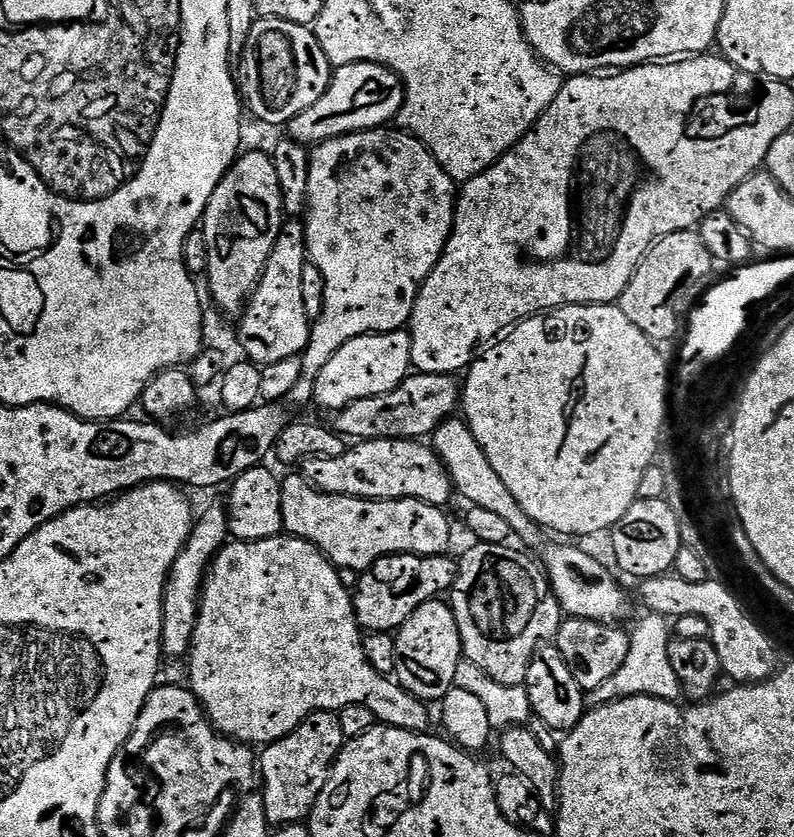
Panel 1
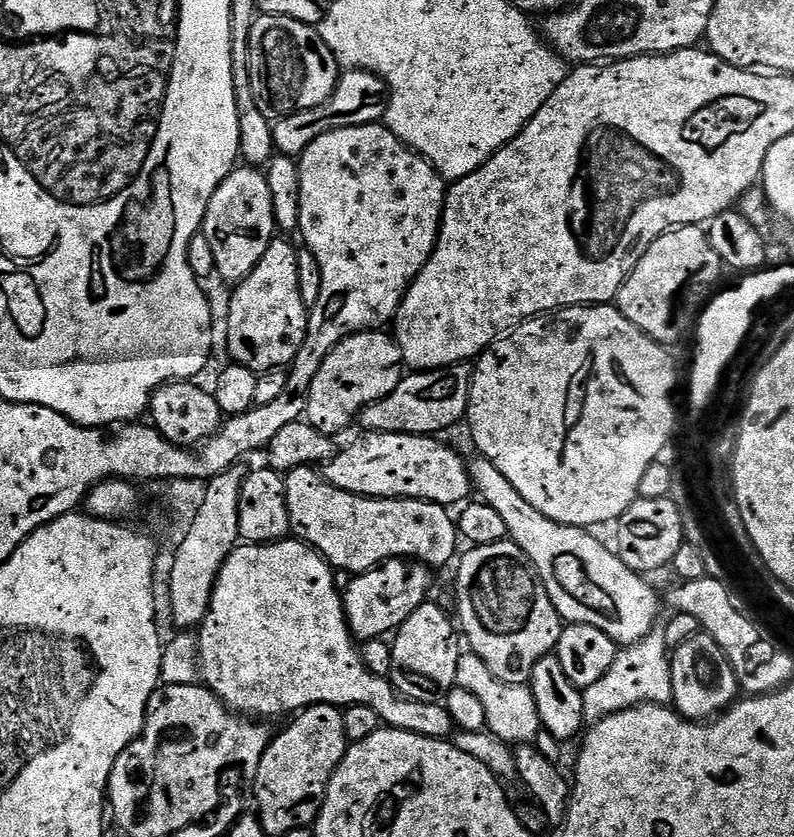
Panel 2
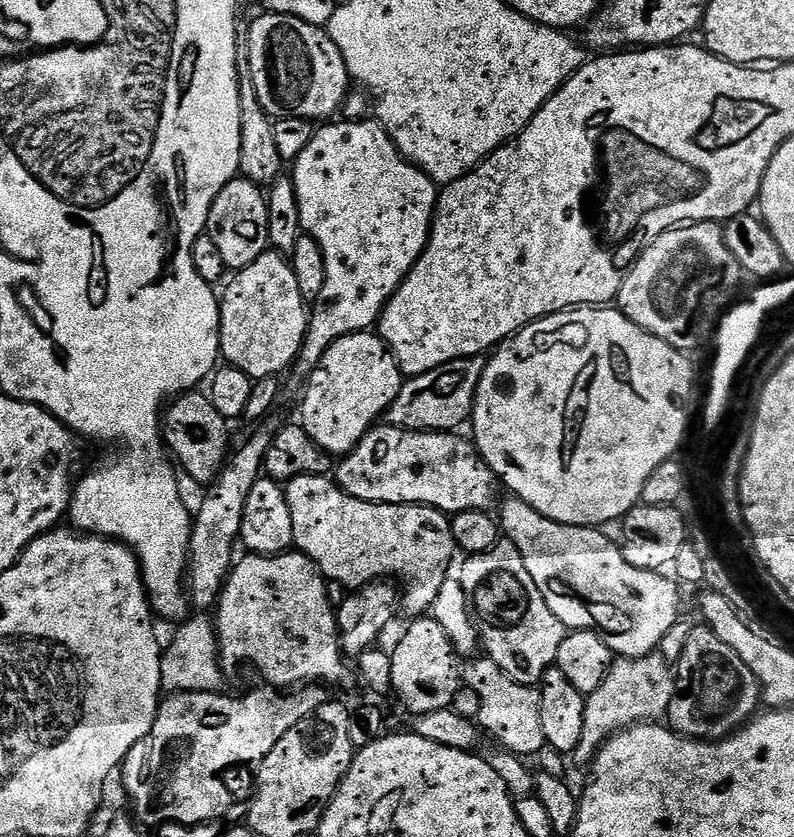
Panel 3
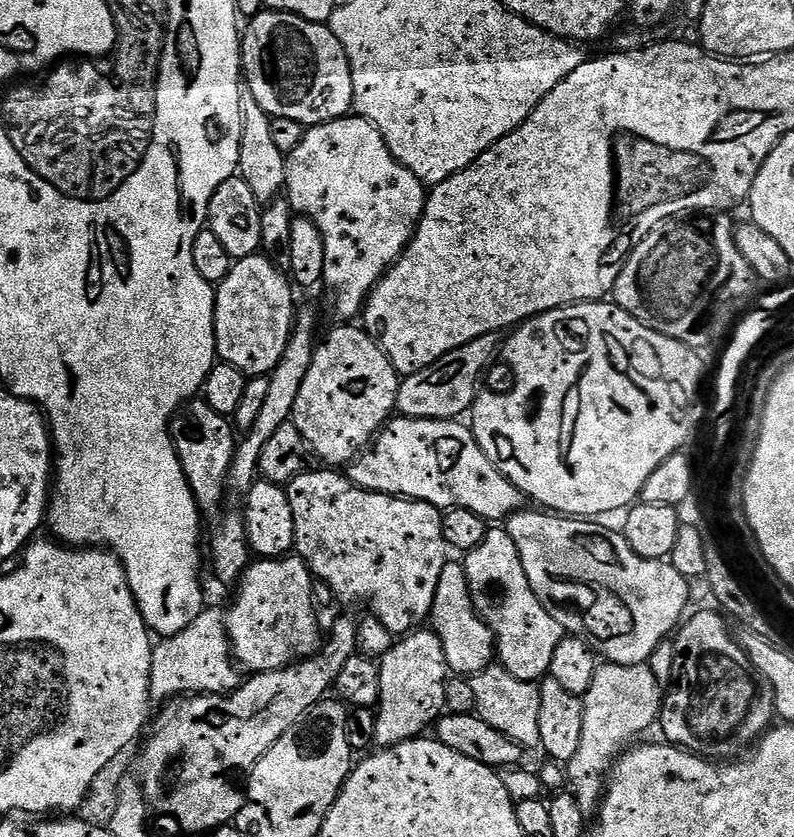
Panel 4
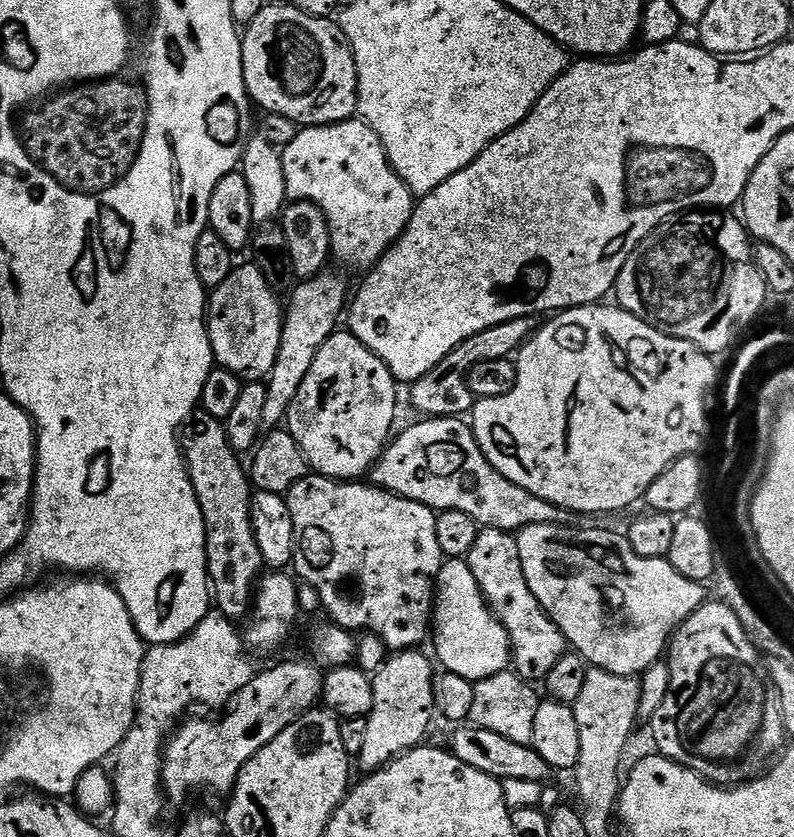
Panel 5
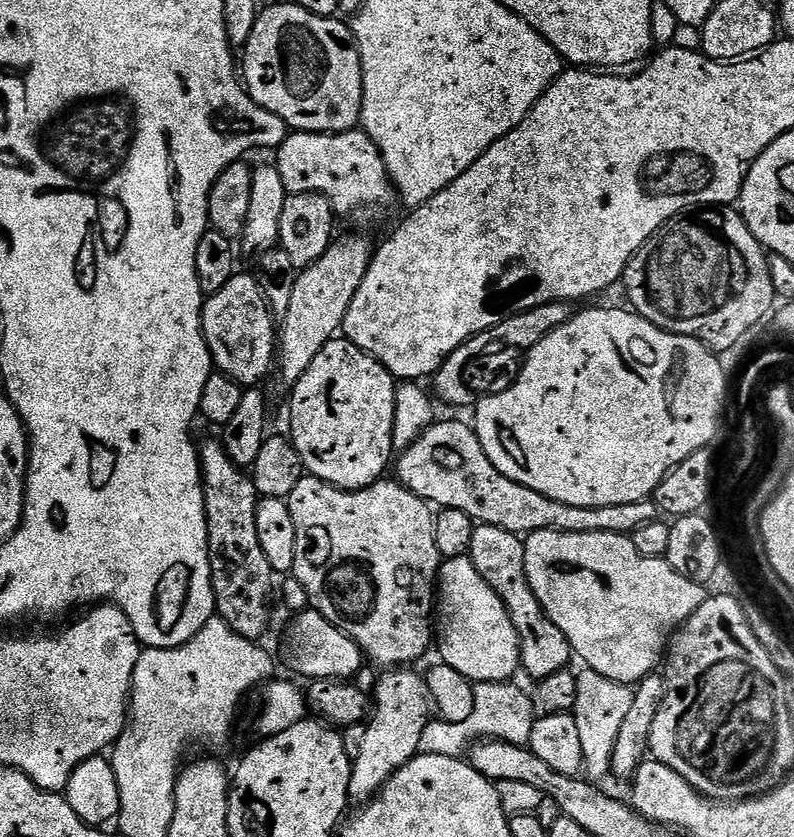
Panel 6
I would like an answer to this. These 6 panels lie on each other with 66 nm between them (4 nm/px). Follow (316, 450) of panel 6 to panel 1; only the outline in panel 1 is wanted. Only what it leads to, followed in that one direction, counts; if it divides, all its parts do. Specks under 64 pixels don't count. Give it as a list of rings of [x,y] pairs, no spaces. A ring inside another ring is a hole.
[[[411,331],[359,336],[346,342],[346,346],[342,346],[342,350],[338,350],[326,366],[322,366],[322,374],[318,374],[316,383],[315,403],[320,403],[322,407],[329,408],[329,413],[335,414],[362,398],[374,398],[394,390],[410,375],[411,368]]]

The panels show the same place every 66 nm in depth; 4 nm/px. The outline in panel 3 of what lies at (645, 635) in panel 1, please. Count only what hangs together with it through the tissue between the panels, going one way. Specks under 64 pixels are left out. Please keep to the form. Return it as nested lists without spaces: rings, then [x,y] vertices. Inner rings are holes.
[[[659,653],[615,659],[602,684],[585,699],[582,738],[572,753],[572,759],[584,766],[591,765],[609,737],[635,724],[663,719],[675,694],[675,675]]]

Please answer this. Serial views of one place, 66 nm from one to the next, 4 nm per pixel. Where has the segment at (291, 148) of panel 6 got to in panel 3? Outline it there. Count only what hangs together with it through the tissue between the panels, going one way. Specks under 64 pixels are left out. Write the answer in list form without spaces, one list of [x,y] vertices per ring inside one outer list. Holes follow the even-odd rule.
[[[372,118],[363,120],[341,119],[339,123],[328,124],[325,128],[317,127],[312,133],[306,150],[302,150],[302,154],[298,154],[298,158],[291,165],[292,172],[290,171],[294,194],[298,198],[300,227],[307,235],[316,239],[318,246],[322,250],[322,258],[326,258],[326,282],[322,282],[322,290],[314,297],[314,303],[311,305],[308,317],[308,332],[304,336],[299,357],[294,365],[294,373],[296,372],[300,382],[306,382],[311,378],[312,371],[318,366],[322,354],[326,354],[326,350],[335,340],[343,336],[349,336],[352,332],[369,331],[379,321],[385,305],[388,304],[388,299],[396,293],[398,286],[405,280],[414,266],[414,262],[418,262],[418,258],[424,253],[424,248],[428,245],[428,235],[432,233],[432,216],[436,213],[436,198],[438,195],[436,181],[430,179],[417,164],[405,160],[403,154],[394,146],[394,142],[390,138],[390,134],[384,129],[383,124]]]

